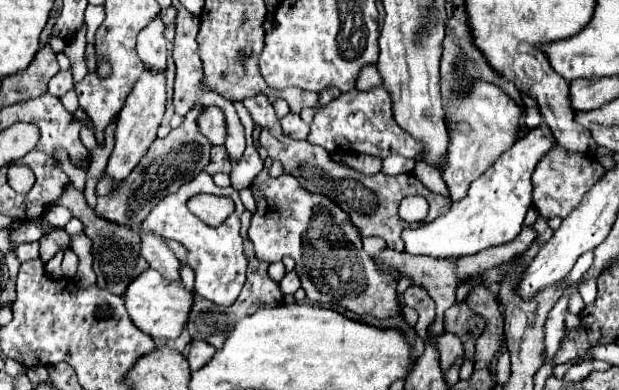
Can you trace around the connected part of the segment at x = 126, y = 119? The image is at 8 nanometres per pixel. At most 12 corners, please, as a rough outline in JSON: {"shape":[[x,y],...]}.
{"shape":[[145,69],[117,119],[107,173],[123,181],[155,141],[165,71]]}

